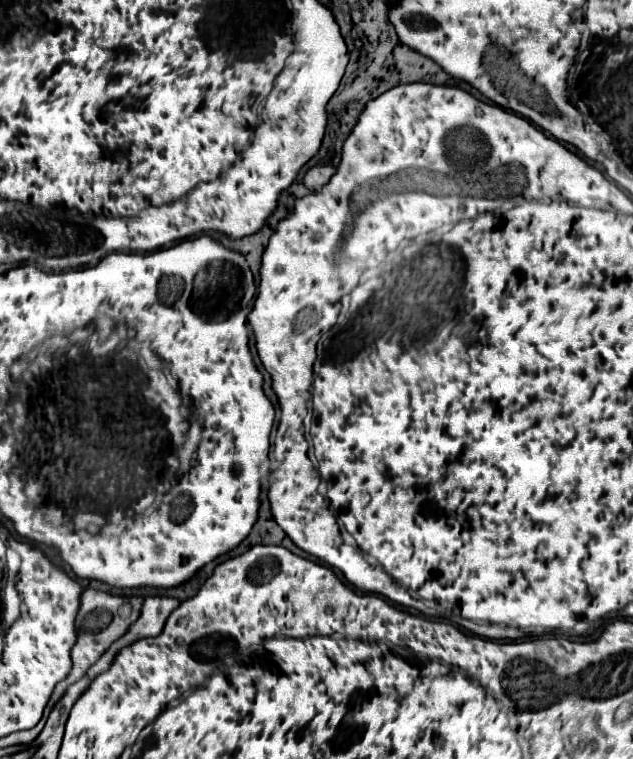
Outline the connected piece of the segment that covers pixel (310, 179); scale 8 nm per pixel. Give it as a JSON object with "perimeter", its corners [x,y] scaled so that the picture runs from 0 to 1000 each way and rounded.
{"perimeter":[[[498,219],[485,227],[482,232],[482,245],[485,248],[494,248],[494,250],[507,250],[520,237],[523,232],[532,227],[532,219]]]}

